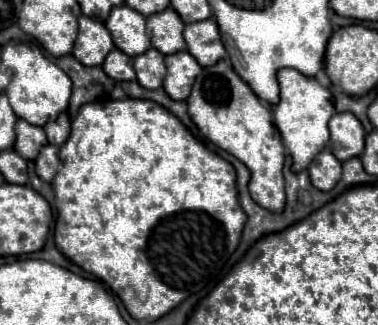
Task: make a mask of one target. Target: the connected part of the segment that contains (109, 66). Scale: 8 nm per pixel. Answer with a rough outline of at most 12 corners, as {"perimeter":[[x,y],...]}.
{"perimeter":[[113,48],[103,70],[115,80],[135,80],[133,60]]}

